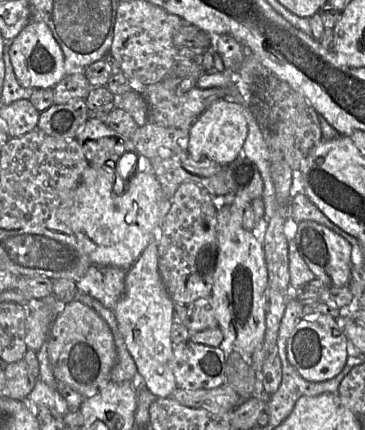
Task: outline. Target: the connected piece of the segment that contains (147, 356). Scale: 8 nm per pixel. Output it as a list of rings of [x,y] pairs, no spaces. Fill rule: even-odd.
[[[150,243],[128,269],[125,292],[114,313],[128,351],[138,369],[140,381],[156,397],[170,397],[178,387],[173,372],[174,344],[171,339],[174,301],[158,271],[158,243]]]

